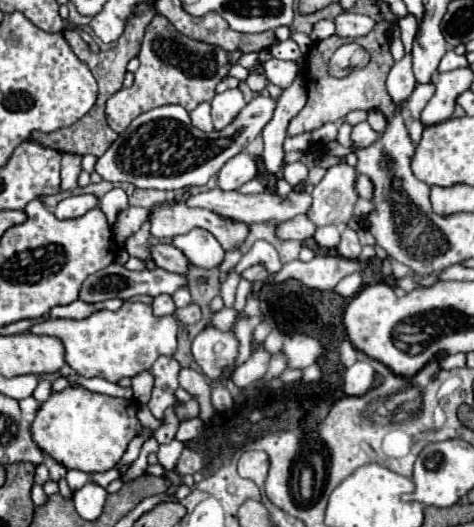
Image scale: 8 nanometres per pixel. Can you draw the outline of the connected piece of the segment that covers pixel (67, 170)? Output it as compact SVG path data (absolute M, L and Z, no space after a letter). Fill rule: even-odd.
M62 154L62 190L74 190L78 186L80 172L82 172L82 156Z

